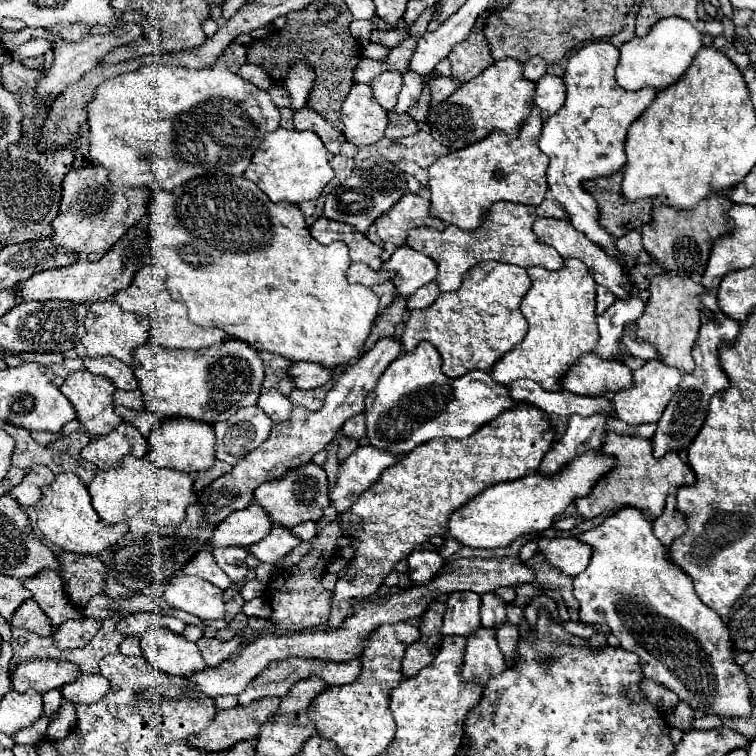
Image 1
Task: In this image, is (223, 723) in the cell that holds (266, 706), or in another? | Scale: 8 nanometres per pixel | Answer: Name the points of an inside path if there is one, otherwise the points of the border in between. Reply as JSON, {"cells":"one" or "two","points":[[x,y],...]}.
{"cells":"one","points":[[245,717]]}

